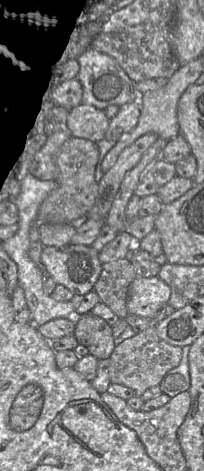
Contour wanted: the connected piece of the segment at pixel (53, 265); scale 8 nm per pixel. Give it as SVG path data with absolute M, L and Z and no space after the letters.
M87 245L44 246L41 260L46 275L75 296L94 290L102 270L99 252Z

